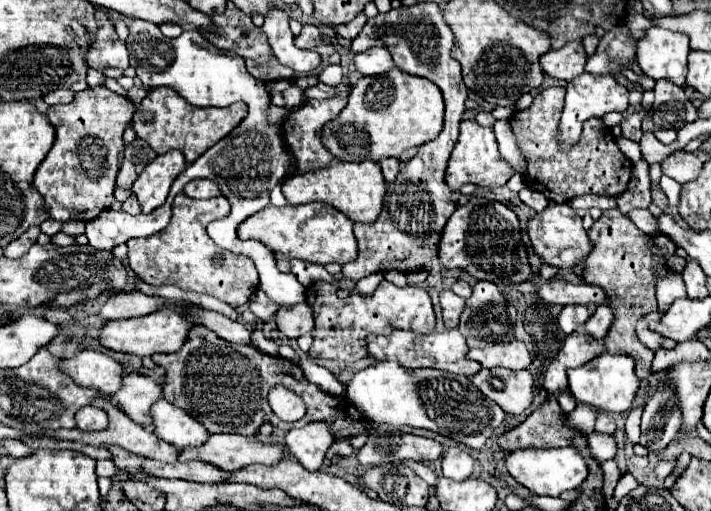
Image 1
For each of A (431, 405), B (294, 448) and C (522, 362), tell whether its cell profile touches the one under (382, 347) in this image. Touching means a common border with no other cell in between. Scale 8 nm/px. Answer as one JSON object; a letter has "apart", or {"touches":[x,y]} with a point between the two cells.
{"A":{"touches":[425,367]},"B":"apart","C":{"touches":[472,359]}}

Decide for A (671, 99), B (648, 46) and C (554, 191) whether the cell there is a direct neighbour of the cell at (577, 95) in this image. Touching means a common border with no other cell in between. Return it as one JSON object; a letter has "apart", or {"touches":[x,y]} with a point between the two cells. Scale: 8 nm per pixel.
{"A":"apart","B":"apart","C":{"touches":[559,122]}}

